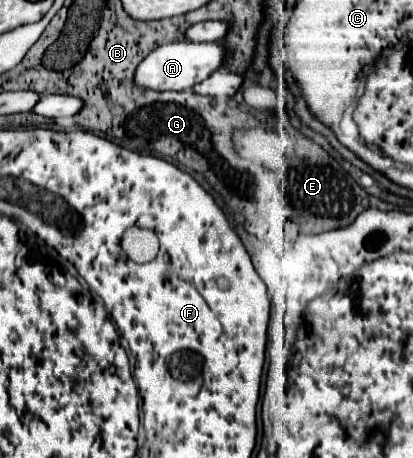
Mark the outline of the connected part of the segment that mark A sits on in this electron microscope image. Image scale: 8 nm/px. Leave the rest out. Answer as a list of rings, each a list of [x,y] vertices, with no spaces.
[[[173,42],[173,44],[163,44],[155,48],[141,64],[139,70],[135,72],[135,82],[143,88],[151,90],[189,90],[195,84],[203,82],[209,78],[213,72],[223,68],[227,56],[227,48],[221,42]]]

